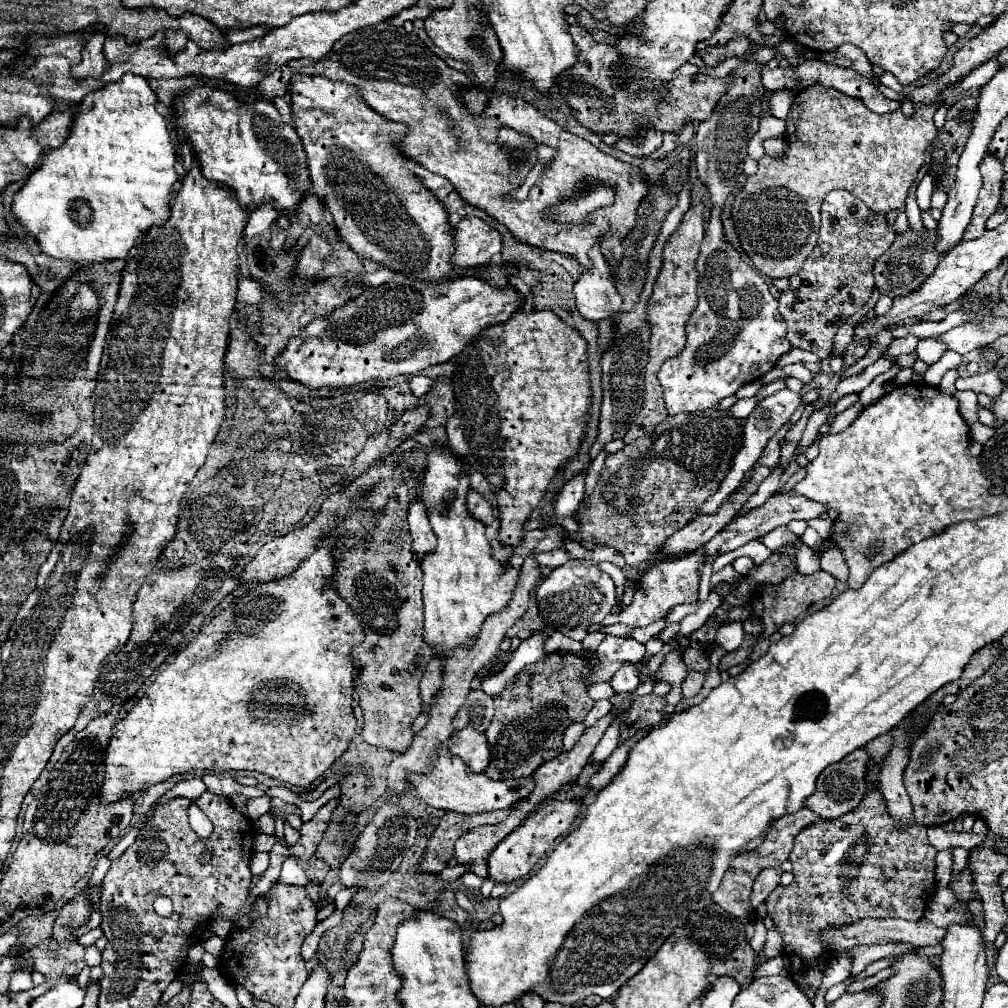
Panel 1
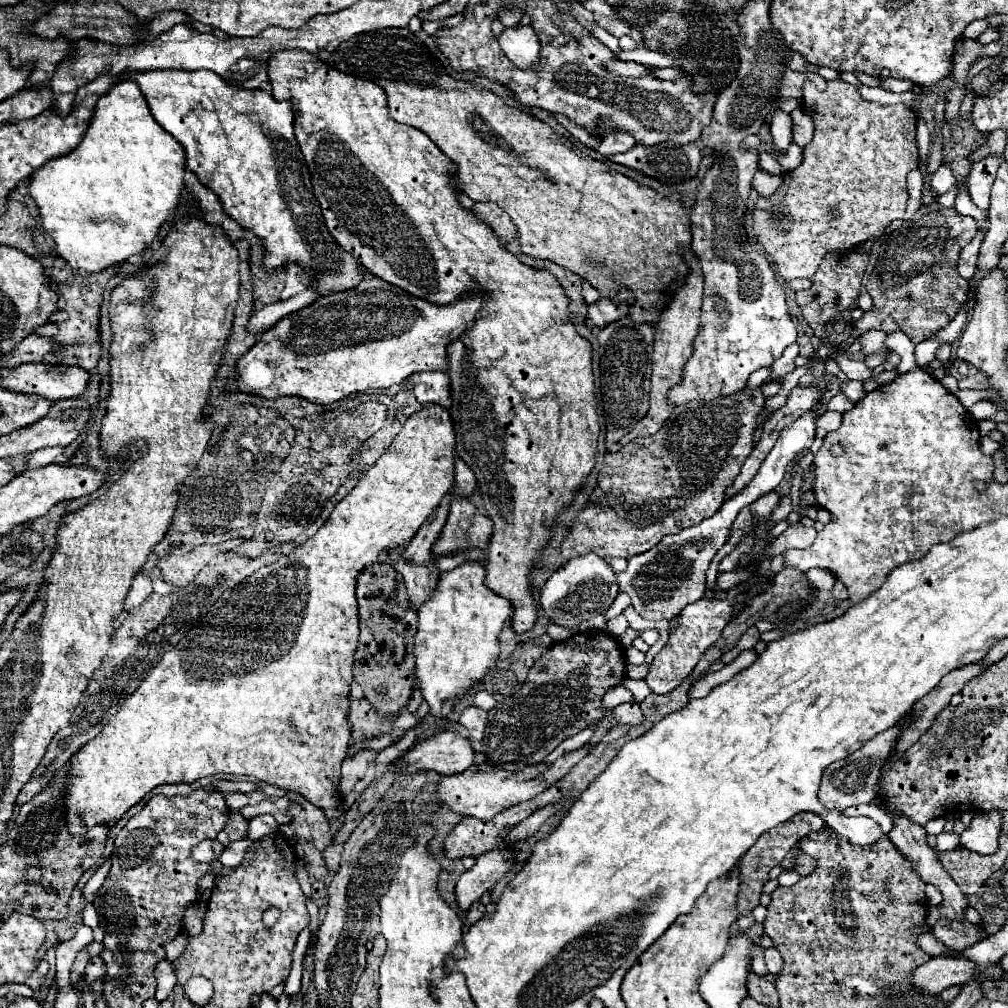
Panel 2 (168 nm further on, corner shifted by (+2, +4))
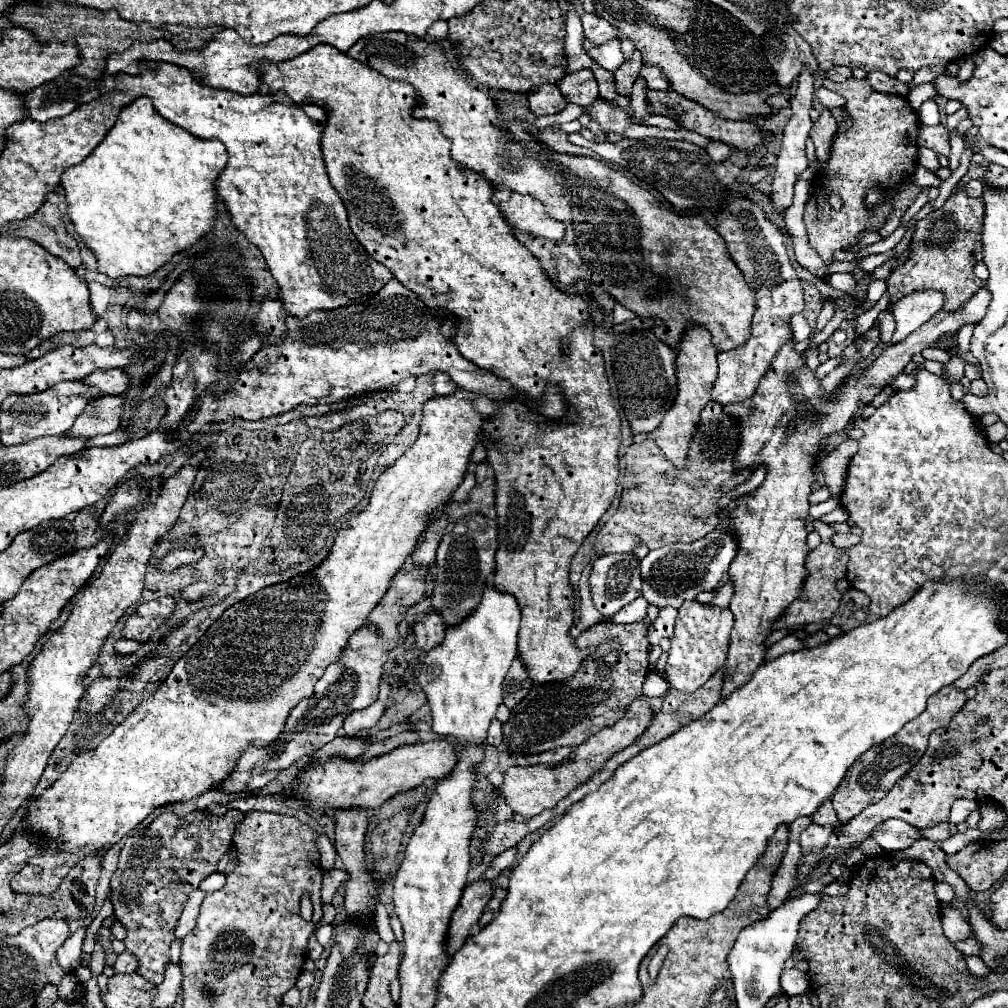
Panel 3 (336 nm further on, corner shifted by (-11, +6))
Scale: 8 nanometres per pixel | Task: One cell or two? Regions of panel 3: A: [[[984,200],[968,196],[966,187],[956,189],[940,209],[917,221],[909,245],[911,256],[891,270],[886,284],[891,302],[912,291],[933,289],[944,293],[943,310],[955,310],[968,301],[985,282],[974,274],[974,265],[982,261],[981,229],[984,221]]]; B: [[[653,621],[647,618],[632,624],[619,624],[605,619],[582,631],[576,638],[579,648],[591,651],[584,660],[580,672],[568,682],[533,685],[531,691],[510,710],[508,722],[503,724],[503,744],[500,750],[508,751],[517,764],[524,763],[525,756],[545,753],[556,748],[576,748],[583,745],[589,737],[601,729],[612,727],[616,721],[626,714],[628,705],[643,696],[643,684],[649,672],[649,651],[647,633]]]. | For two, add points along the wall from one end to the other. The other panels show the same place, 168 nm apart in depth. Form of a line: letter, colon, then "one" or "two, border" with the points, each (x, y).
A: one
B: one

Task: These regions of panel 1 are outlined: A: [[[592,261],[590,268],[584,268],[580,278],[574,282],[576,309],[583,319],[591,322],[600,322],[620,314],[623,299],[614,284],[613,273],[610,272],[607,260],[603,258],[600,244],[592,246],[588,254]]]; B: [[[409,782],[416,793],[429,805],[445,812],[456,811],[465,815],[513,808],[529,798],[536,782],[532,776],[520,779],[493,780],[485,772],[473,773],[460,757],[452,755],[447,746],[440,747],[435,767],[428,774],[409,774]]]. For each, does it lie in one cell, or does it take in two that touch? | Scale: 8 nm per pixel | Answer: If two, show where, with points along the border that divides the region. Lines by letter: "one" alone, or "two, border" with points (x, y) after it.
A: one
B: one

